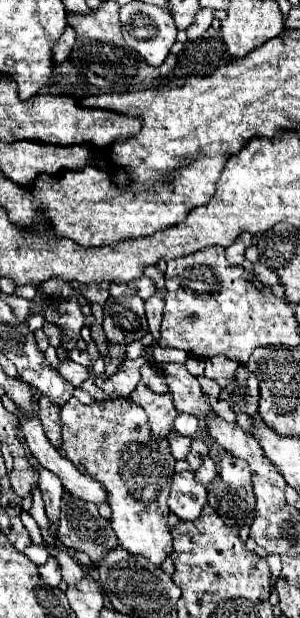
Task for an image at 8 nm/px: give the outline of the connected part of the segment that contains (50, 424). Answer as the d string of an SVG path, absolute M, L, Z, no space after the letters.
M47 397L39 399L39 419L47 433L47 439L61 449L61 431L59 431L59 407L55 407Z

